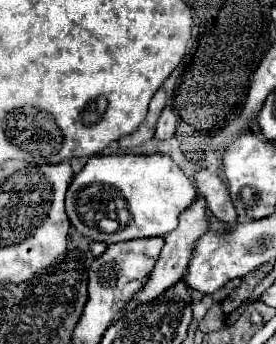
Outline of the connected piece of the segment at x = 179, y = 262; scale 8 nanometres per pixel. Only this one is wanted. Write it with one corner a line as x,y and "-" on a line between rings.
199,193
199,199
195,199
195,203
191,203
191,207
187,211
183,211
183,215
179,217
179,225
175,227
175,231
165,235
165,247
163,247
163,251
161,251
161,255
157,259
157,265
155,265
147,285
129,303
129,309
133,309
139,303
147,303
147,301
159,297
163,291
173,287
183,277
183,271
187,271
187,259
191,259
191,247
195,245
195,239
199,239
201,235
205,235
211,229
211,221
207,219
207,215
209,215
207,213
207,201

